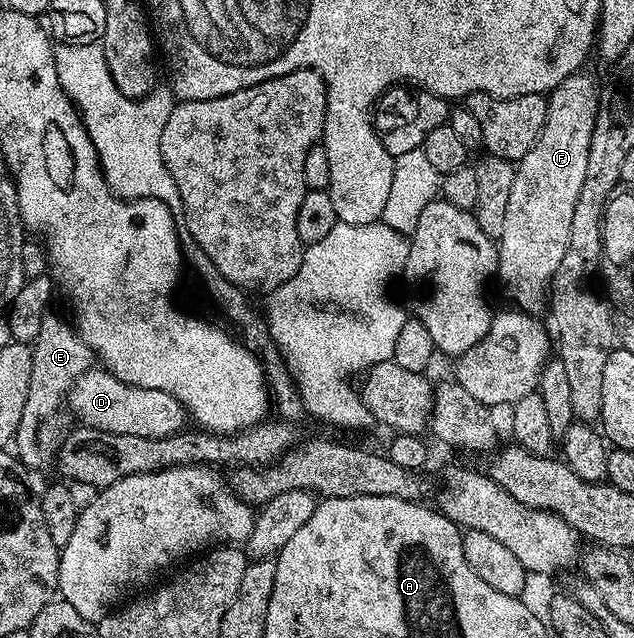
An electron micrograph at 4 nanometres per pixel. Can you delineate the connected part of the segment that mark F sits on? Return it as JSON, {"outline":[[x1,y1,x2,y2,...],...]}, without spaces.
{"outline":[[585,73,569,75,562,84,554,91,549,92,546,101,546,120,544,121,544,129,540,133,540,137,536,141,536,145,532,145,532,149,528,149,528,153,524,153,524,157,517,160,514,169,514,180,512,181,512,189,508,193,508,205,504,209,504,233,502,238,497,240,498,249,498,273,497,278,502,279,502,283,506,286,506,295,511,299,513,306,517,310,525,312,527,315,535,317,541,316,548,307,548,288,550,278,556,273,556,269,560,269,560,261,564,261,564,253,568,253,568,232,572,229,572,212,576,210,576,196,580,194,580,185,584,185,584,172,588,165,588,149,592,141,592,129,594,128,594,118,598,112,598,97,600,94,599,84,594,84,594,79]]}

